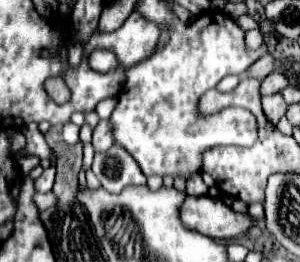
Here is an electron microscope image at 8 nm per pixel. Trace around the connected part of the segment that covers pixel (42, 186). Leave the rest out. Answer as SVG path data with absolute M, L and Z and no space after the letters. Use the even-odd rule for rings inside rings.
M48 167L48 169L44 169L44 173L34 181L34 189L36 189L36 193L48 193L50 189L52 189L52 185L54 185L54 167Z

